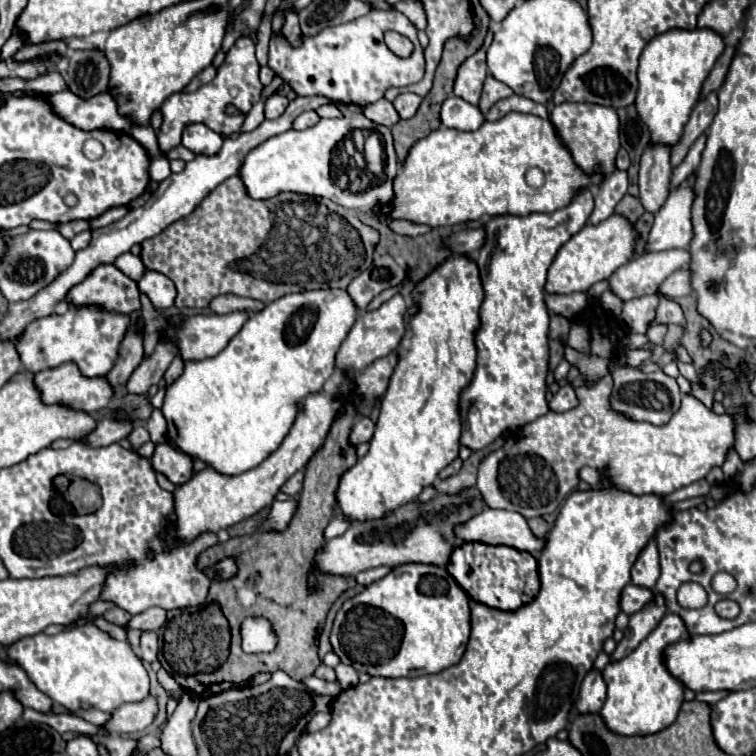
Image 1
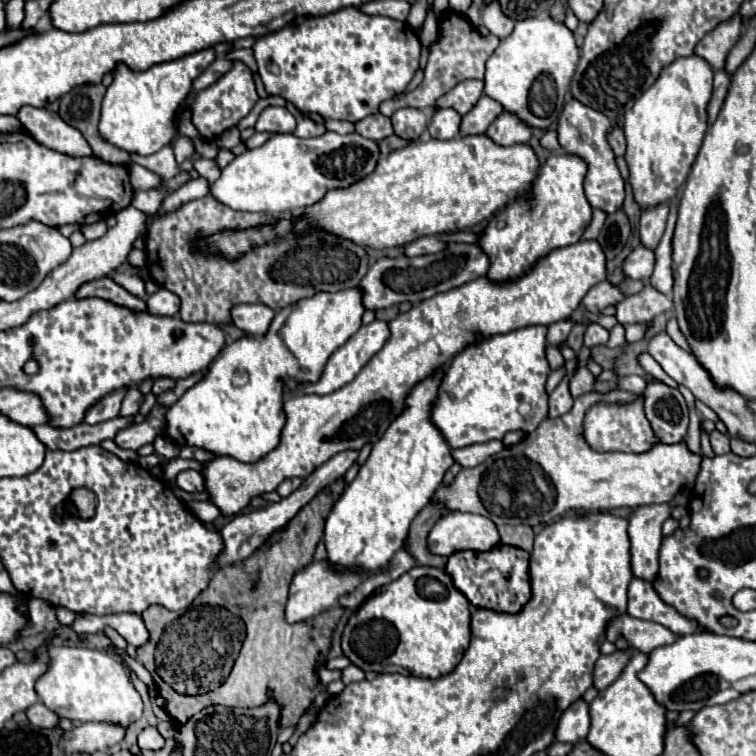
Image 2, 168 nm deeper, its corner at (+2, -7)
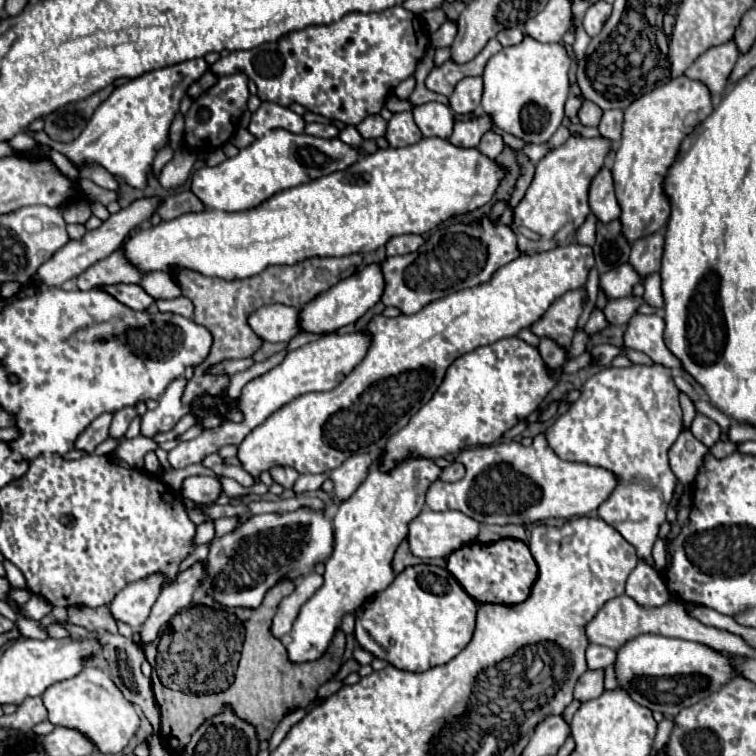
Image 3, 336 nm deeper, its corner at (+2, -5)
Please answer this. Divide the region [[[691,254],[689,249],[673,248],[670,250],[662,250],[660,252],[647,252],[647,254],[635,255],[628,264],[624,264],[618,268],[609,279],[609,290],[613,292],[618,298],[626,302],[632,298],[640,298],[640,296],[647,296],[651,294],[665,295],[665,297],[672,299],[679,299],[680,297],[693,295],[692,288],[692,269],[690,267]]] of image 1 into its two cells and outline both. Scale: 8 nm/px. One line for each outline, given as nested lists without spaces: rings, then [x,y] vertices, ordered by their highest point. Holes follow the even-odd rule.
[[[673,248],[670,250],[662,250],[660,252],[647,252],[647,254],[635,255],[628,264],[624,264],[618,268],[609,279],[609,290],[618,298],[626,302],[632,298],[640,298],[651,294],[658,294],[658,290],[664,280],[667,280],[672,273],[683,267],[689,267],[691,254],[689,249]]]
[[[683,267],[664,280],[660,286],[658,294],[672,299],[693,295],[692,288],[692,269],[691,267]]]

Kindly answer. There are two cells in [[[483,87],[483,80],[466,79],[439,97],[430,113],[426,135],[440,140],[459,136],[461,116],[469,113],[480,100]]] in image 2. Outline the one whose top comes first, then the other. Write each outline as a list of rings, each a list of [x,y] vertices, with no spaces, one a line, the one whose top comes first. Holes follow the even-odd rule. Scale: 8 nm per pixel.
[[[466,79],[461,81],[445,95],[439,97],[433,105],[433,109],[451,108],[457,111],[461,116],[469,113],[476,102],[480,100],[483,94],[484,82],[479,79]]]
[[[451,108],[432,109],[426,135],[429,138],[449,140],[459,136],[461,115]]]

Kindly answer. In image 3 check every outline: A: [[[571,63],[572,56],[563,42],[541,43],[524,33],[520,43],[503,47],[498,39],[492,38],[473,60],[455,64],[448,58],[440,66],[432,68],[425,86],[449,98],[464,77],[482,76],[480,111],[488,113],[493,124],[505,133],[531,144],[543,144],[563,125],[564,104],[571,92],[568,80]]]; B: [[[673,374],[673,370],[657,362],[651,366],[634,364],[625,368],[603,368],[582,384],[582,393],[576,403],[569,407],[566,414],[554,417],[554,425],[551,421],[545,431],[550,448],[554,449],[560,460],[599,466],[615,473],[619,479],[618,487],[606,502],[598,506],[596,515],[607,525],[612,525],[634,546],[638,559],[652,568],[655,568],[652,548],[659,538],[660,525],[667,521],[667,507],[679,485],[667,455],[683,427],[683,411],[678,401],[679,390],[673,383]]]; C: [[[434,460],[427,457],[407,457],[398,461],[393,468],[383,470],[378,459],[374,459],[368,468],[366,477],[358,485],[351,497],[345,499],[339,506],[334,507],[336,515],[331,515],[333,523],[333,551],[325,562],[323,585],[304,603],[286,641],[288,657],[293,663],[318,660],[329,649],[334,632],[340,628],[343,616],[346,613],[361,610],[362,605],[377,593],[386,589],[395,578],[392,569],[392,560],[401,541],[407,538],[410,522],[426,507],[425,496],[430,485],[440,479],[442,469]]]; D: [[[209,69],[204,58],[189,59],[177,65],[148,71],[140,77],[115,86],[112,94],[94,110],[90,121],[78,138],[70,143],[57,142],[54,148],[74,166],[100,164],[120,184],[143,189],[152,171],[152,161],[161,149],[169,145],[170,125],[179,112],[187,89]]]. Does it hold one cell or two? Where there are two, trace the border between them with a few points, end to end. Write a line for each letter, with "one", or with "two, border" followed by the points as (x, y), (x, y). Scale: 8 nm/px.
A: two, border (503, 47), (485, 63), (481, 75)
B: one
C: one
D: one

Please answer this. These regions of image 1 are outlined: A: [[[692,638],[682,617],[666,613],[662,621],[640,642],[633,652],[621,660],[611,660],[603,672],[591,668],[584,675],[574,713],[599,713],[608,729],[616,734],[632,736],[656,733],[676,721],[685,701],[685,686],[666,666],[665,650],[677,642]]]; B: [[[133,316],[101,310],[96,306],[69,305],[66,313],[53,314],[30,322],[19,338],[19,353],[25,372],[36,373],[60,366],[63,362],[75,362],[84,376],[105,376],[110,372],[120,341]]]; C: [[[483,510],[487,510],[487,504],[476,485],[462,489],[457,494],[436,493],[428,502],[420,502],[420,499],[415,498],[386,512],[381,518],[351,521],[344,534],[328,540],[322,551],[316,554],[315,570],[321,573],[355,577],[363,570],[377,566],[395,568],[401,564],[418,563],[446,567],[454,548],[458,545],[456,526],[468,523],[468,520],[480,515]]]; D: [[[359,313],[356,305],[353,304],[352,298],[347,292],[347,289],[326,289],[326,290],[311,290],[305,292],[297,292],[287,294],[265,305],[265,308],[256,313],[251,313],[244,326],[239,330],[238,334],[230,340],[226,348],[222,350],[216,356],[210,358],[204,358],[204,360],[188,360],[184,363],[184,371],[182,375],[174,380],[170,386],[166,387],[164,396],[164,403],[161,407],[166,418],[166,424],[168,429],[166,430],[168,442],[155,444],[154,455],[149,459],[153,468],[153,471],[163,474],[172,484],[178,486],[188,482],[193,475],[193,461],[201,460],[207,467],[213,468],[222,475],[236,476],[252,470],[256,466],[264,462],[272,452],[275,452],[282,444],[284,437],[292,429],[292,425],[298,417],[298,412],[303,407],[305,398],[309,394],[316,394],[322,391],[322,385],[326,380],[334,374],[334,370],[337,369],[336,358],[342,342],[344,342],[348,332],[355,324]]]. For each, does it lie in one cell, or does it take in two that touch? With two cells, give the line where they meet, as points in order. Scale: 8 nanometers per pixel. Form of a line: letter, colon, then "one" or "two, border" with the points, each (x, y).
A: two, border (603, 672), (602, 677), (605, 681), (606, 693), (604, 701), (598, 710), (599, 712)
B: one
C: one
D: two, border (168, 442), (181, 451), (193, 460)

